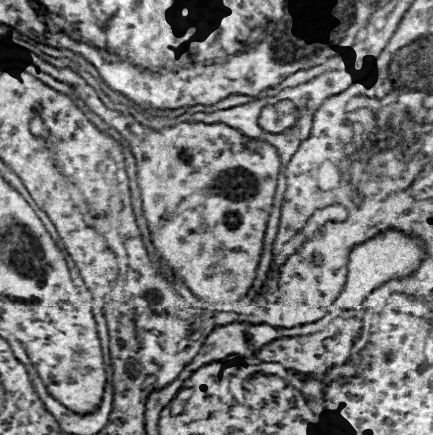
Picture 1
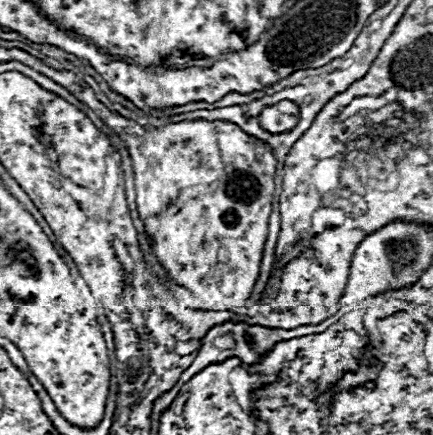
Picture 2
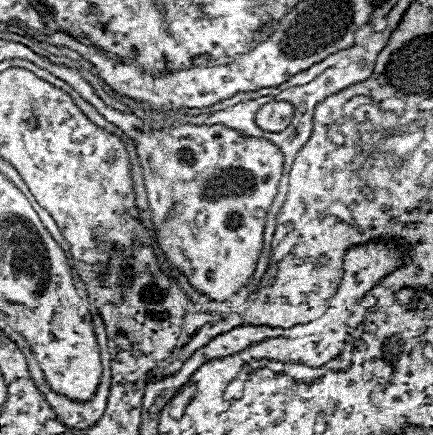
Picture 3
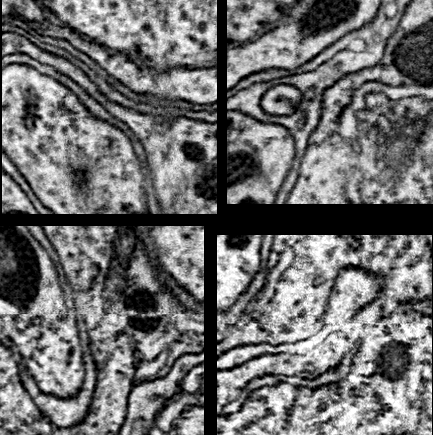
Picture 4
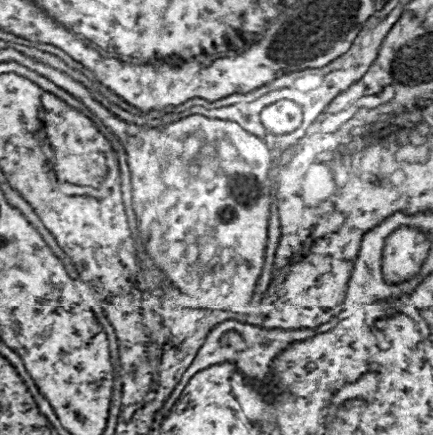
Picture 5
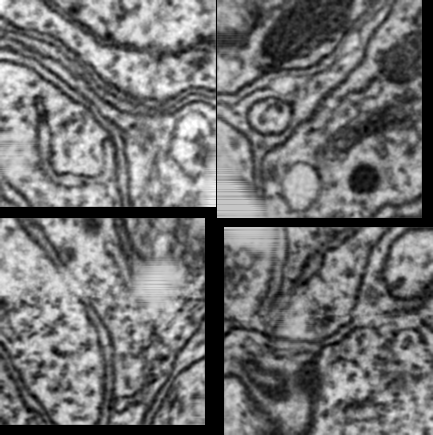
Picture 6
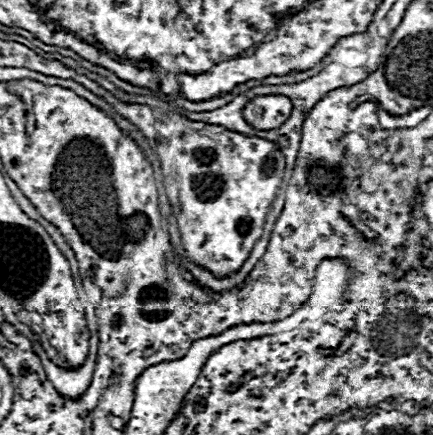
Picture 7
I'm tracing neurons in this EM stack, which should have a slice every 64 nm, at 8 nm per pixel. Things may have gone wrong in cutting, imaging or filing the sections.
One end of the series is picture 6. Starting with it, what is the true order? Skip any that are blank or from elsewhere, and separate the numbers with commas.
6, 5, 2, 1, 3, 4, 7

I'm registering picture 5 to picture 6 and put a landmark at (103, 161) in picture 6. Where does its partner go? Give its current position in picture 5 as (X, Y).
(104, 172)

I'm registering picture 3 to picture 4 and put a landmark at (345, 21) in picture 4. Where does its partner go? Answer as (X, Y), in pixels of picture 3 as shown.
(335, 35)

